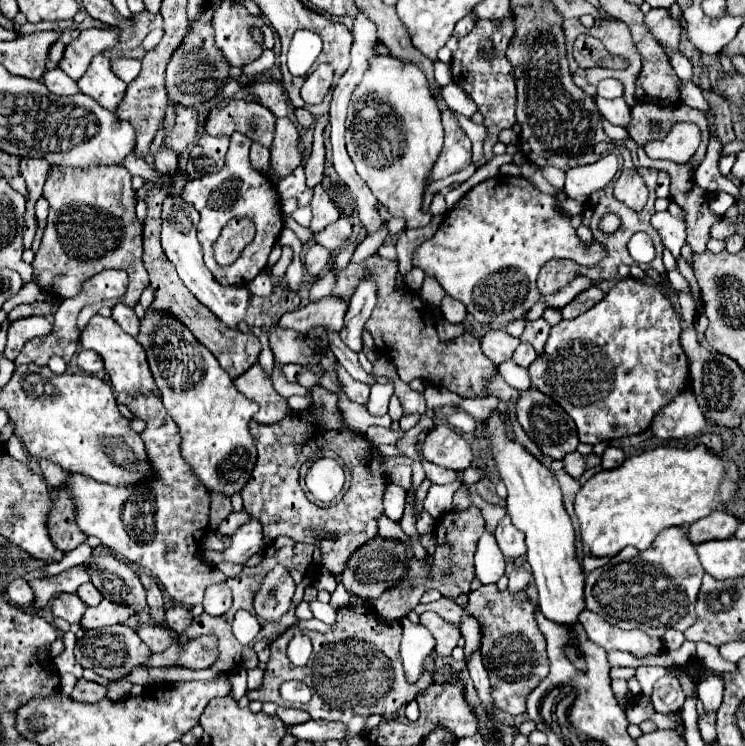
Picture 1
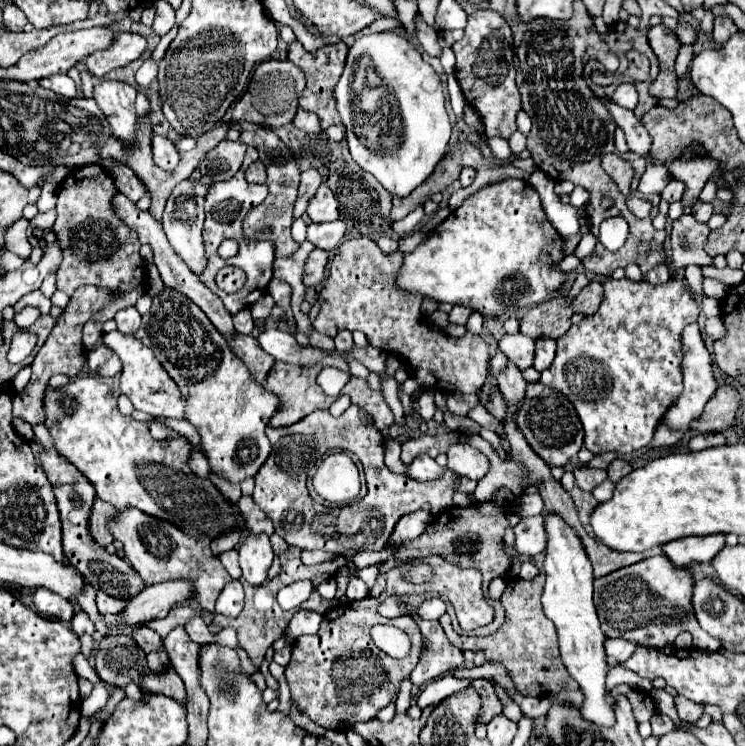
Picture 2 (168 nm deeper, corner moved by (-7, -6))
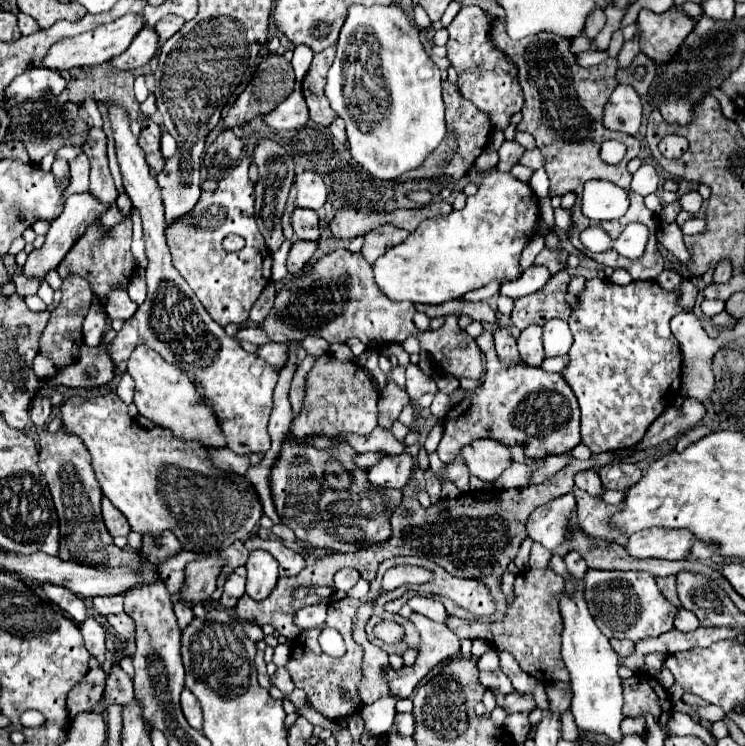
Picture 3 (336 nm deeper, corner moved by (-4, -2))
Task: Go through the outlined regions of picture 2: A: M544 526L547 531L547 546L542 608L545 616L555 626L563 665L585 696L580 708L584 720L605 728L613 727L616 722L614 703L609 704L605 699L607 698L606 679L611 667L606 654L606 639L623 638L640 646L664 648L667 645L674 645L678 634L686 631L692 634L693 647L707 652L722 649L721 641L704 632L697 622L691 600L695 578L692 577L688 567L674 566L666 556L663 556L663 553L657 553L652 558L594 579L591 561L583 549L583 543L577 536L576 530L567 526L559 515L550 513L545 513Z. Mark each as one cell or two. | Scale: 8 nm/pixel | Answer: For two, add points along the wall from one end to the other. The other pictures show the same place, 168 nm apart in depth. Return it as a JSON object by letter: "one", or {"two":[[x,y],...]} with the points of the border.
{"A":{"two":[[594,579],[593,603],[599,627],[606,638]]}}

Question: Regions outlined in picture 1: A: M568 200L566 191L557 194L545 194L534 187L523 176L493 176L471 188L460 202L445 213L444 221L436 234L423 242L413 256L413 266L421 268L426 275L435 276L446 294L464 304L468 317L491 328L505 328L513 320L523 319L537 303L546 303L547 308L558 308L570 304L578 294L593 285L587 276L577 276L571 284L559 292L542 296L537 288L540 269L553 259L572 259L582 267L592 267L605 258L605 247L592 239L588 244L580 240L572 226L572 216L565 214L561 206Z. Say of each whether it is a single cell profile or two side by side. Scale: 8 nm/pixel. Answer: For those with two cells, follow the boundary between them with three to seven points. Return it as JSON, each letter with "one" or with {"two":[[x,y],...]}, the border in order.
{"A":"one"}

